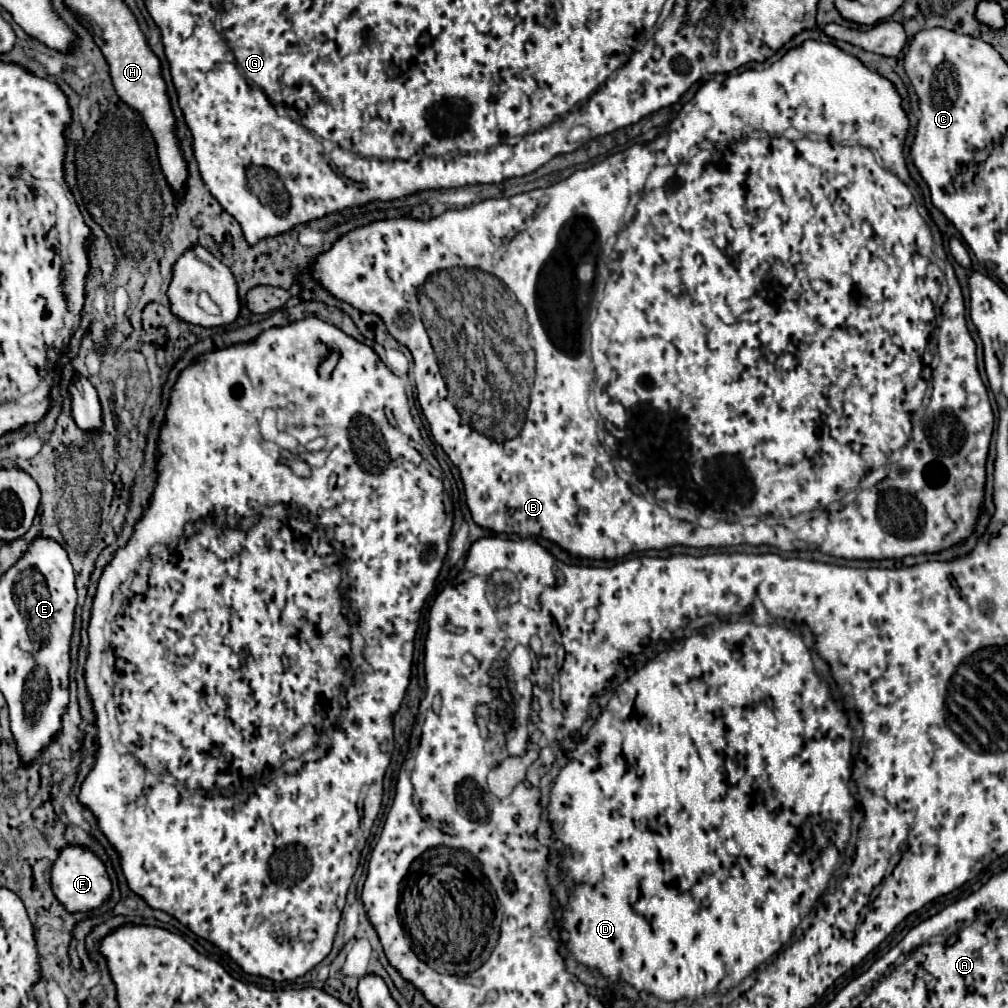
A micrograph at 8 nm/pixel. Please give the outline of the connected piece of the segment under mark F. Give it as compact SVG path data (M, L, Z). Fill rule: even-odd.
M66 846L62 848L52 868L52 890L68 912L86 912L98 908L110 896L112 884L106 874L104 862L96 858L94 852L80 846Z

